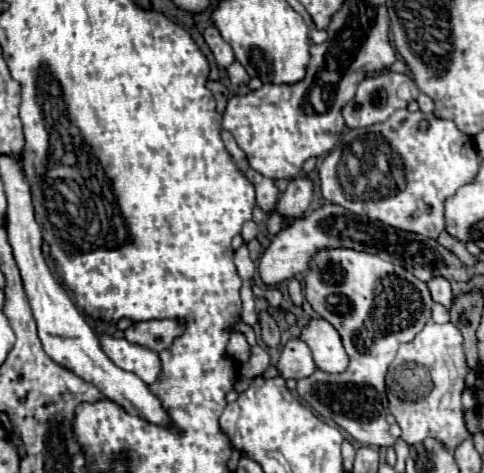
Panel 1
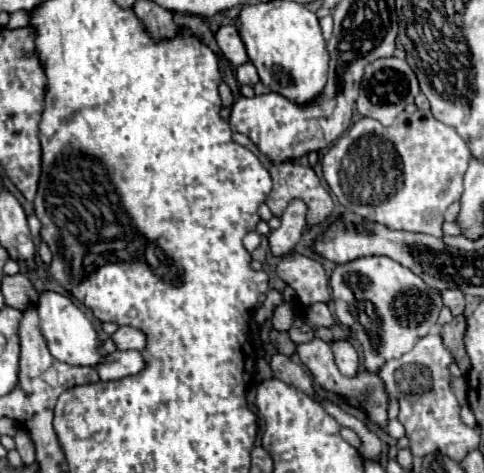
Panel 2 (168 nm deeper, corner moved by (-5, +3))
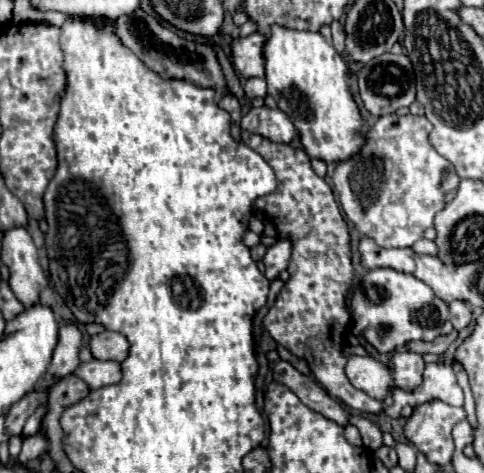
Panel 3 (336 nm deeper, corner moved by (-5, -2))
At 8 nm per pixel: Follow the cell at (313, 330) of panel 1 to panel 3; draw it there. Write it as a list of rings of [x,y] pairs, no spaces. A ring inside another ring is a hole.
[[[350,356],[346,364],[346,376],[354,388],[364,390],[376,400],[384,400],[386,394],[392,390],[388,366],[370,356]]]

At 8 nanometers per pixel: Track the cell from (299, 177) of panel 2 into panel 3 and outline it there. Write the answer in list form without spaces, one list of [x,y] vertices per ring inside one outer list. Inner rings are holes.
[[[242,132],[242,142],[256,150],[270,164],[278,182],[276,192],[256,200],[256,208],[260,208],[270,218],[280,238],[292,238],[292,258],[288,266],[290,280],[284,284],[276,304],[264,318],[266,332],[280,346],[304,358],[316,380],[326,388],[330,396],[340,398],[346,406],[358,412],[378,414],[380,410],[384,410],[388,416],[398,418],[400,408],[416,406],[430,398],[442,400],[452,406],[462,406],[462,388],[456,382],[454,370],[446,364],[426,364],[424,384],[416,392],[398,392],[398,396],[394,396],[394,406],[390,408],[348,384],[348,378],[344,374],[344,364],[348,358],[342,356],[342,338],[346,326],[350,324],[346,294],[352,284],[354,268],[350,262],[348,226],[342,220],[334,194],[330,186],[314,174],[304,150],[294,150],[290,144],[274,144],[250,132]]]

